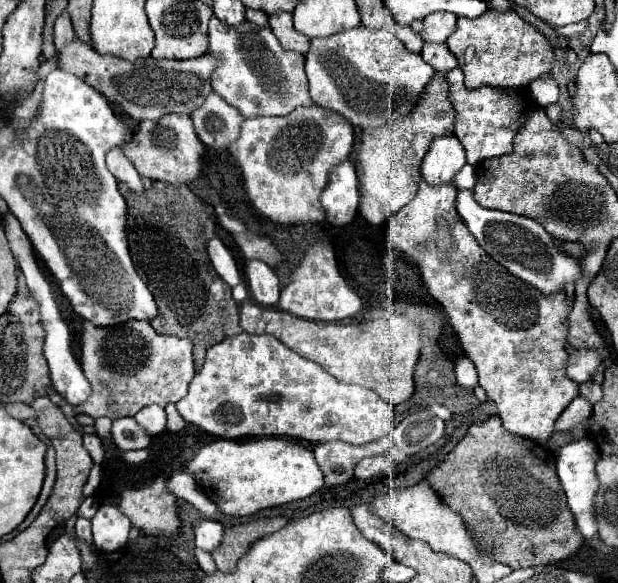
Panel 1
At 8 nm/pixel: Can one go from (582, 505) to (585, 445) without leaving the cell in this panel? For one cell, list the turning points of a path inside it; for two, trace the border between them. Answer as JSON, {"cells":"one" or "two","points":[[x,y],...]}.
{"cells":"one","points":[[581,458]]}

